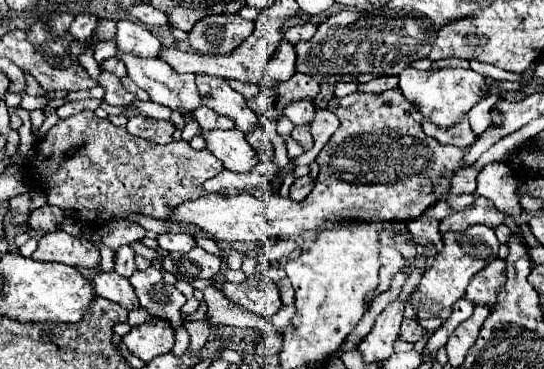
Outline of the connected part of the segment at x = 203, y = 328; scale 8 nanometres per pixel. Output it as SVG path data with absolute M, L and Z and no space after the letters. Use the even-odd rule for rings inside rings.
M207 319L201 321L183 321L183 327L187 329L189 337L191 337L191 353L197 353L209 339L211 333L211 325Z

